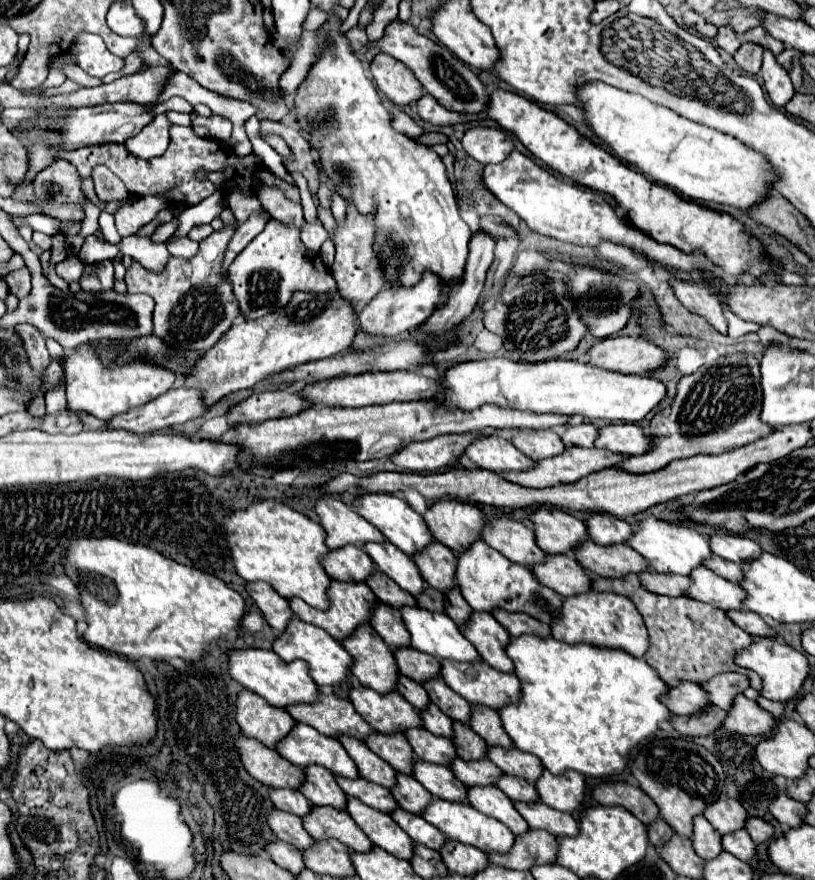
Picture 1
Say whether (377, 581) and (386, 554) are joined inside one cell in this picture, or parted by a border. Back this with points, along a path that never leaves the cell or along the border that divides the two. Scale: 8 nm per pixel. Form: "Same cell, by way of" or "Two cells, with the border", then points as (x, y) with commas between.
Two cells, with the border (375, 568), (385, 573), (405, 592), (410, 593), (410, 595), (416, 598)

